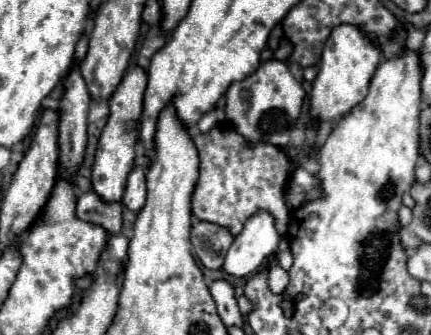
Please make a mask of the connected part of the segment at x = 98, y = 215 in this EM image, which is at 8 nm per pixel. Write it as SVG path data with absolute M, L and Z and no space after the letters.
M83 193L77 199L75 215L81 221L87 221L91 225L99 225L109 235L121 233L121 203L105 203L97 193Z

